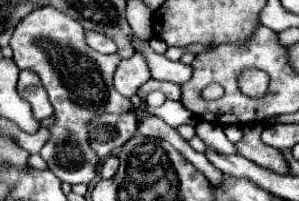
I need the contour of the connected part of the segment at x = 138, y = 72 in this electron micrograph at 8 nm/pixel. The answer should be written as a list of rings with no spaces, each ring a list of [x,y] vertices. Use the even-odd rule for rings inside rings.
[[[138,50],[132,58],[128,60],[120,60],[116,72],[114,72],[114,88],[130,98],[132,94],[136,94],[136,90],[146,84],[150,80],[150,70],[148,70],[148,62],[144,58],[144,54]]]

